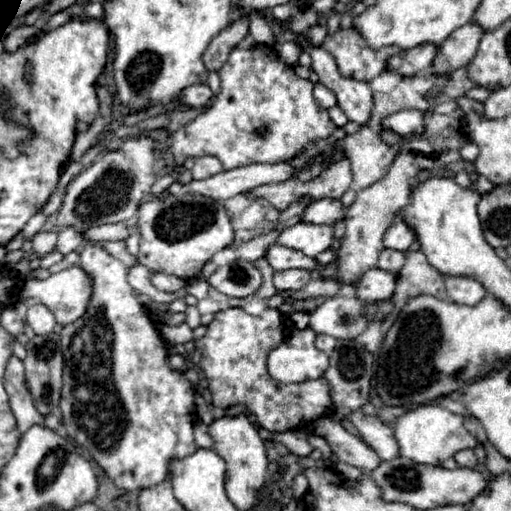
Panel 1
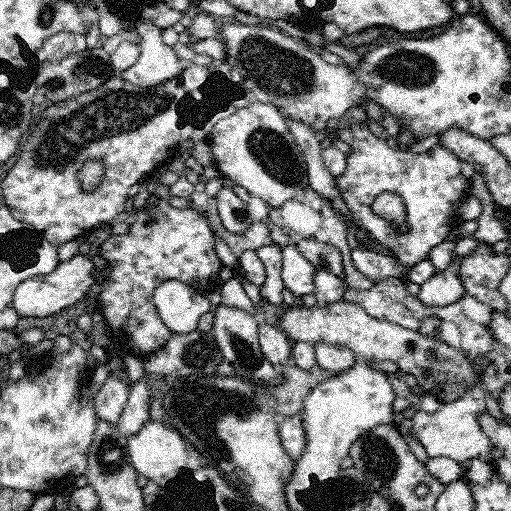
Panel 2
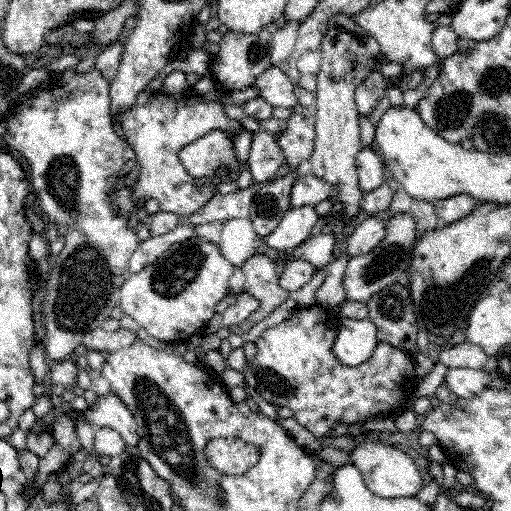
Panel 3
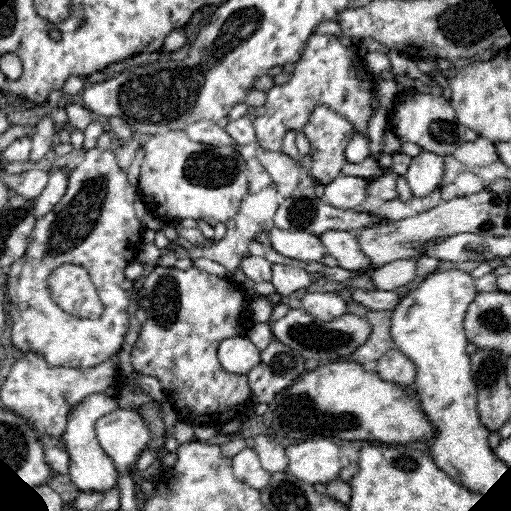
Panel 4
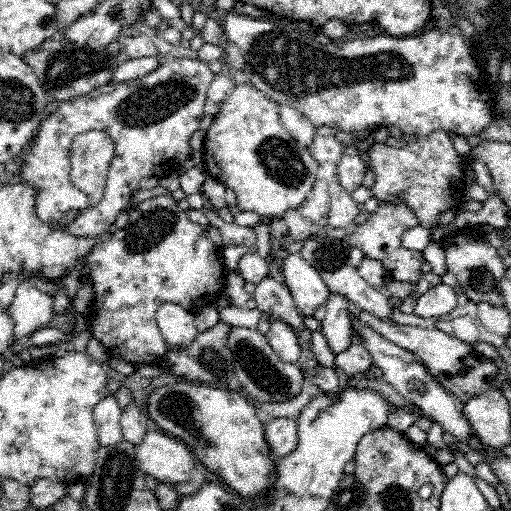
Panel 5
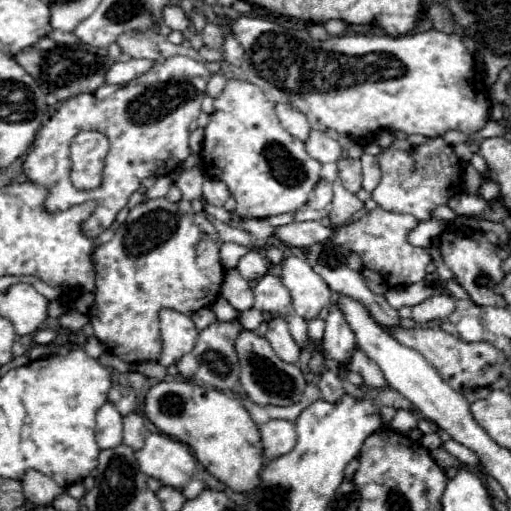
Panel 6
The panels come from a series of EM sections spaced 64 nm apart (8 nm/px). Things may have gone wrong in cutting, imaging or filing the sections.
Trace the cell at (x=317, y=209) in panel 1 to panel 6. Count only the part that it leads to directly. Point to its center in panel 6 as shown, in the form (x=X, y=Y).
(x=339, y=340)

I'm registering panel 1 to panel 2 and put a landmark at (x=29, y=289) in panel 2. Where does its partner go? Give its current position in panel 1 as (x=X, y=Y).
(x=237, y=493)

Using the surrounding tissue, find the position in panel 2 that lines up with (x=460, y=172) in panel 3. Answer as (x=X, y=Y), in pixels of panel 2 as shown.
(x=322, y=450)

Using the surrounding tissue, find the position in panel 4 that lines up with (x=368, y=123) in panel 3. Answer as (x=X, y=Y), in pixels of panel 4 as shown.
(x=439, y=258)

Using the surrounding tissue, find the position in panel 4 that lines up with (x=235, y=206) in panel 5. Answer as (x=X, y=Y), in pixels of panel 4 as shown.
(x=207, y=231)

